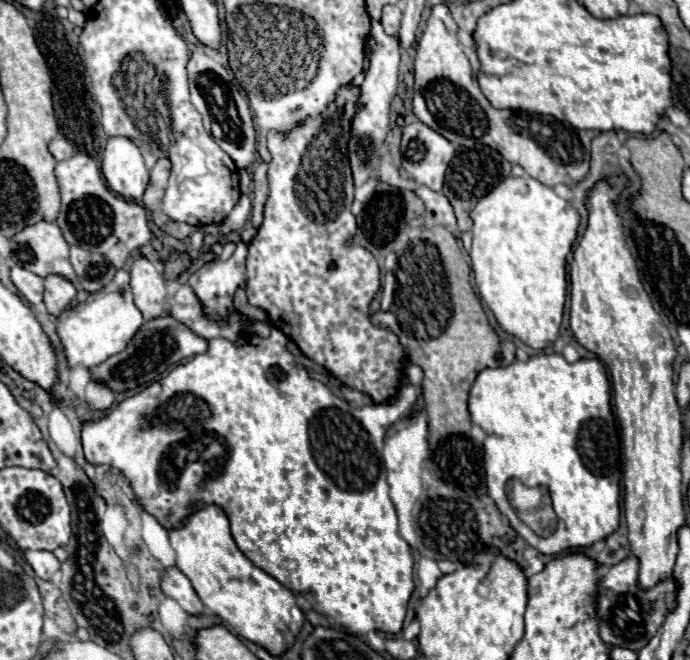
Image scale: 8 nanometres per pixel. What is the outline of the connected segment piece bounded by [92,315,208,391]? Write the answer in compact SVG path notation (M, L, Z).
M170 315L158 317L152 321L146 321L122 353L118 353L118 355L110 357L108 361L104 361L102 365L94 367L92 377L98 381L104 381L112 391L136 389L136 387L142 387L142 385L154 381L158 375L162 375L166 369L178 365L182 359L204 353L206 349L208 349L208 341L204 337L196 335L184 323L176 321Z

